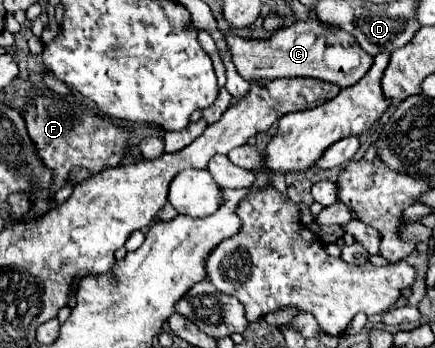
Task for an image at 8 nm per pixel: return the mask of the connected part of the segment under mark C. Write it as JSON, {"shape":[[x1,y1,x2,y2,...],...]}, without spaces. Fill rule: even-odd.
{"shape":[[319,20,295,22,279,30,269,40,243,40,239,36,225,36,237,72,249,82,275,78,319,78,337,84,339,88,359,82,373,64,373,58,367,56,367,52,363,52,355,40,347,38,351,38,351,34,343,30,321,32]]}

